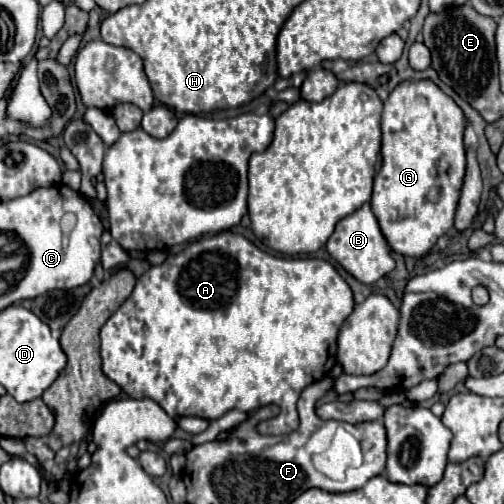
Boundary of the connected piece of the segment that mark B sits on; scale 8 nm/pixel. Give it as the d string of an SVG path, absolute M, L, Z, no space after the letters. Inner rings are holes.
M369 203L361 205L357 211L337 223L333 235L327 241L327 251L345 271L349 271L361 283L375 283L377 279L395 269L395 259Z

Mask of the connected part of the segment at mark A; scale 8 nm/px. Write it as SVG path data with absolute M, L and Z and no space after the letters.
M233 231L205 235L197 241L191 241L181 253L169 255L161 265L153 265L147 273L143 273L137 279L137 285L135 285L133 293L129 295L129 299L107 319L107 323L101 329L103 373L111 381L115 381L129 397L155 399L165 409L165 413L171 417L195 415L195 417L213 421L213 419L219 419L229 409L253 411L263 405L275 403L281 407L281 413L289 415L289 429L295 431L299 427L299 417L297 417L297 409L295 409L299 393L313 381L321 381L335 365L337 335L339 335L343 321L351 315L351 311L353 311L351 287L345 283L345 279L337 273L337 269L329 261L313 257L293 258L271 255L271 253L261 251L251 241L247 241L243 235L233 233Z

